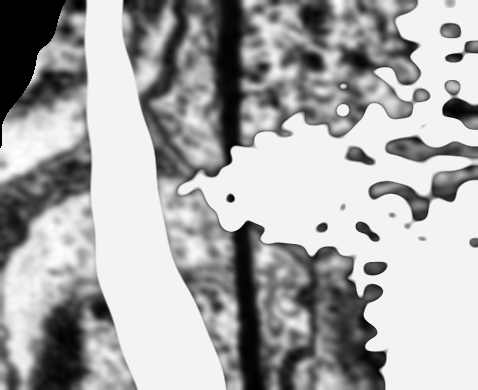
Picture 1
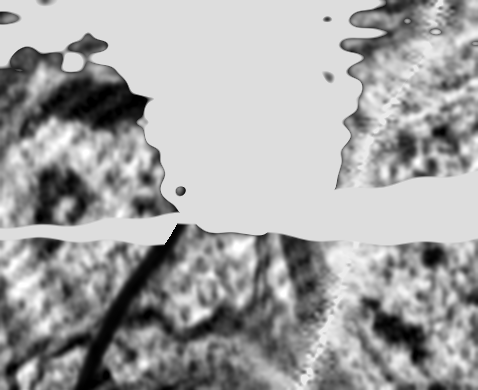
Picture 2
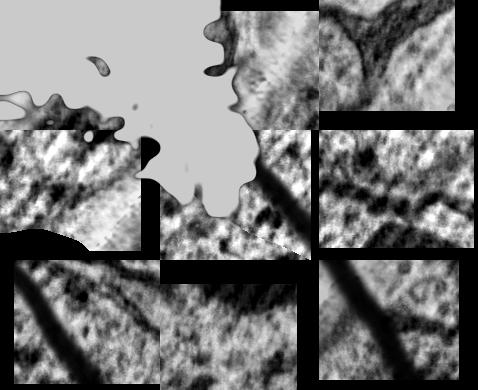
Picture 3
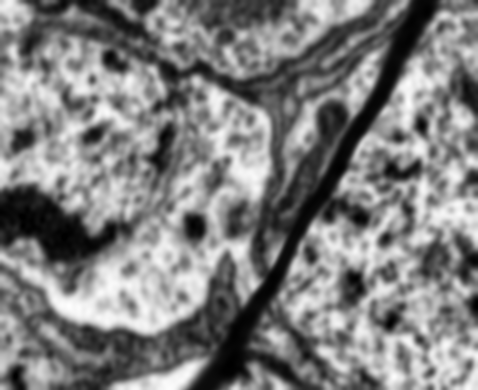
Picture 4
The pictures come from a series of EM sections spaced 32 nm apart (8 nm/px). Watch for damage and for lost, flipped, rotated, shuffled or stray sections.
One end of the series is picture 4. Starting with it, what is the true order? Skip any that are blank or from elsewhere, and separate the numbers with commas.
4, 3, 2, 1

